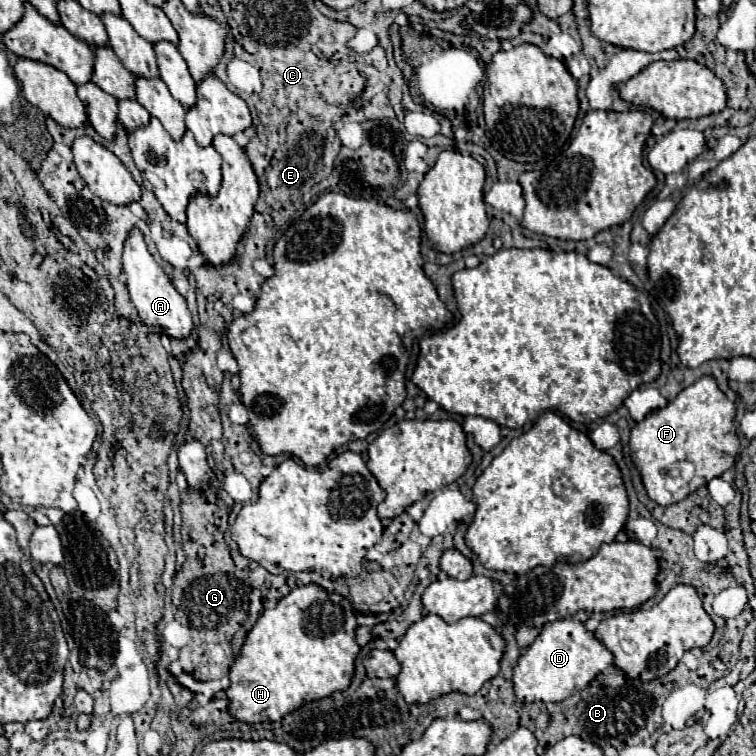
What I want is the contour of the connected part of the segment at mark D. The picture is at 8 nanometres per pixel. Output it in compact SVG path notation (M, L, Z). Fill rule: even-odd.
M562 618L546 624L540 632L540 636L532 642L532 646L526 648L526 652L518 658L518 664L514 666L514 692L520 702L562 702L564 698L572 696L574 692L586 688L604 668L608 668L614 662L612 652L600 644L600 640L594 636L594 632L588 632L586 626L576 618Z

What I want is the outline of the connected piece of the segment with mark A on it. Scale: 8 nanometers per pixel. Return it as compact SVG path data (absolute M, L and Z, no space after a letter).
M132 230L130 238L124 244L124 274L126 274L126 286L130 290L130 298L140 314L140 320L148 328L154 328L158 334L166 334L170 338L190 336L190 330L194 324L192 324L186 300L176 292L170 278L158 266L154 256L148 252L140 230Z

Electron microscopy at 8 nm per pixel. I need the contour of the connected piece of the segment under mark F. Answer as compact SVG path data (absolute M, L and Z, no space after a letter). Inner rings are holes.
M702 376L692 386L684 388L664 408L638 422L630 432L630 456L642 474L648 496L660 506L670 506L678 500L684 500L700 486L706 486L712 478L722 476L728 468L732 468L740 446L734 432L734 416L734 402L726 398L712 376ZM722 452L726 452L726 456L722 456ZM686 460L694 462L694 478L688 484L672 490L670 486L666 486L664 470L676 474L678 464Z

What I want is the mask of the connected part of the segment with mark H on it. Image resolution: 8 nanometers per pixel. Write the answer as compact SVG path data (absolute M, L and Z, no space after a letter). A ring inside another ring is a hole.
M316 584L296 586L296 588L290 590L290 594L284 596L274 608L266 608L266 610L262 612L262 616L258 618L258 622L254 624L254 628L248 632L246 642L244 642L244 646L242 646L242 652L240 652L240 656L236 658L236 662L232 664L232 668L230 668L230 680L232 680L232 686L228 688L230 714L236 716L238 720L250 722L250 724L254 724L254 722L274 722L274 720L282 720L288 712L298 710L298 708L300 708L302 704L306 704L306 702L320 700L320 698L332 696L334 692L346 690L346 688L350 686L352 676L354 676L354 660L356 660L358 654L360 654L360 646L358 646L354 634L346 632L346 628L344 628L344 622L346 622L346 616L348 616L348 614L350 614L350 600L348 600L348 598L344 598L344 596L340 596L340 594L336 594L336 592L328 594L324 588L320 588L320 586L316 586Z

